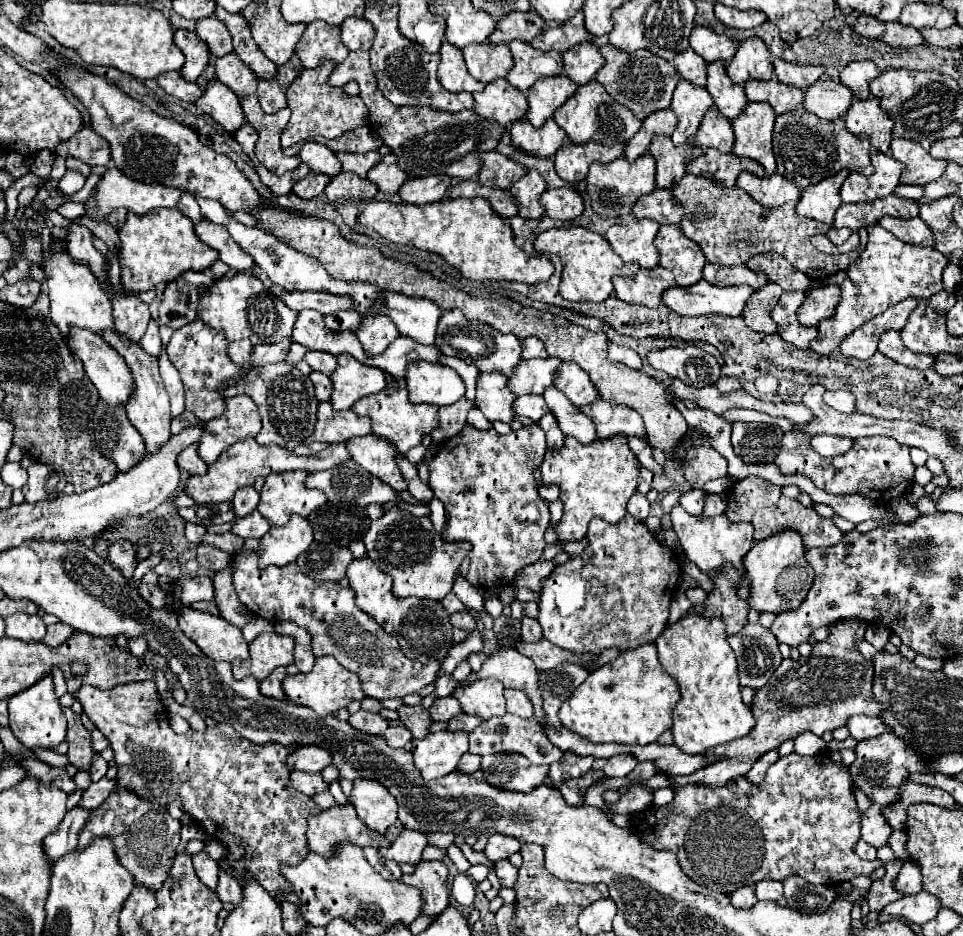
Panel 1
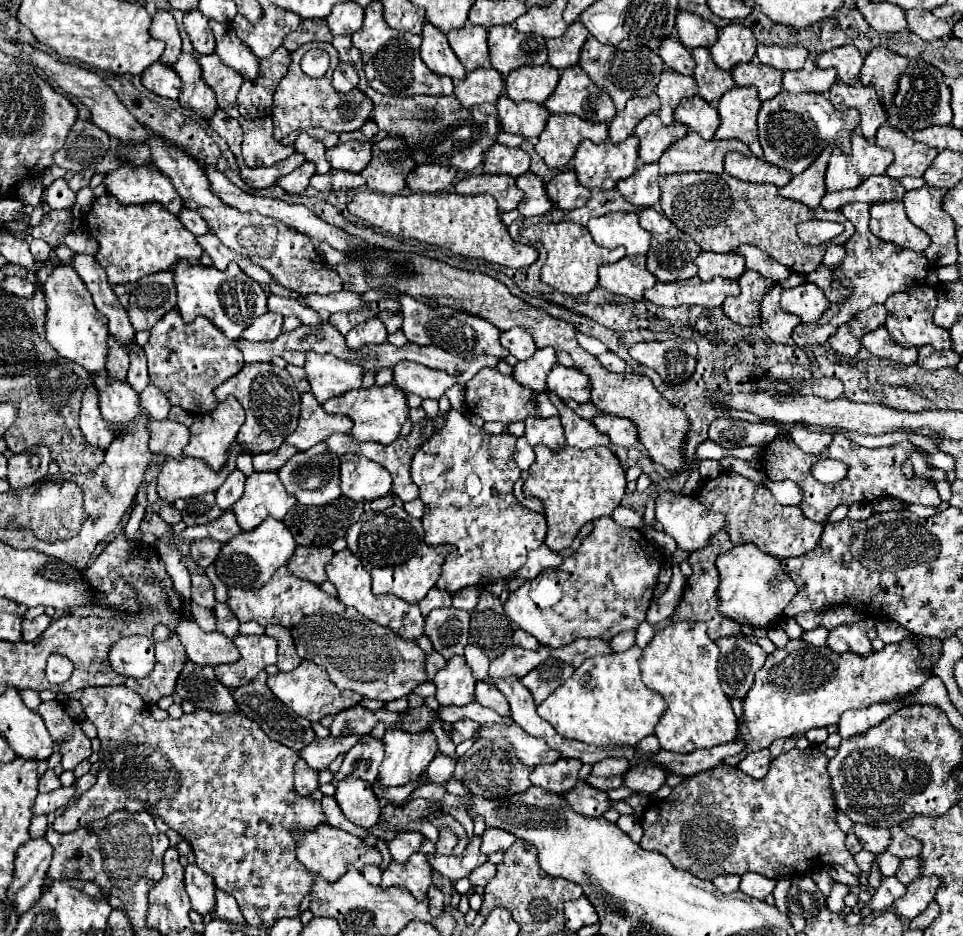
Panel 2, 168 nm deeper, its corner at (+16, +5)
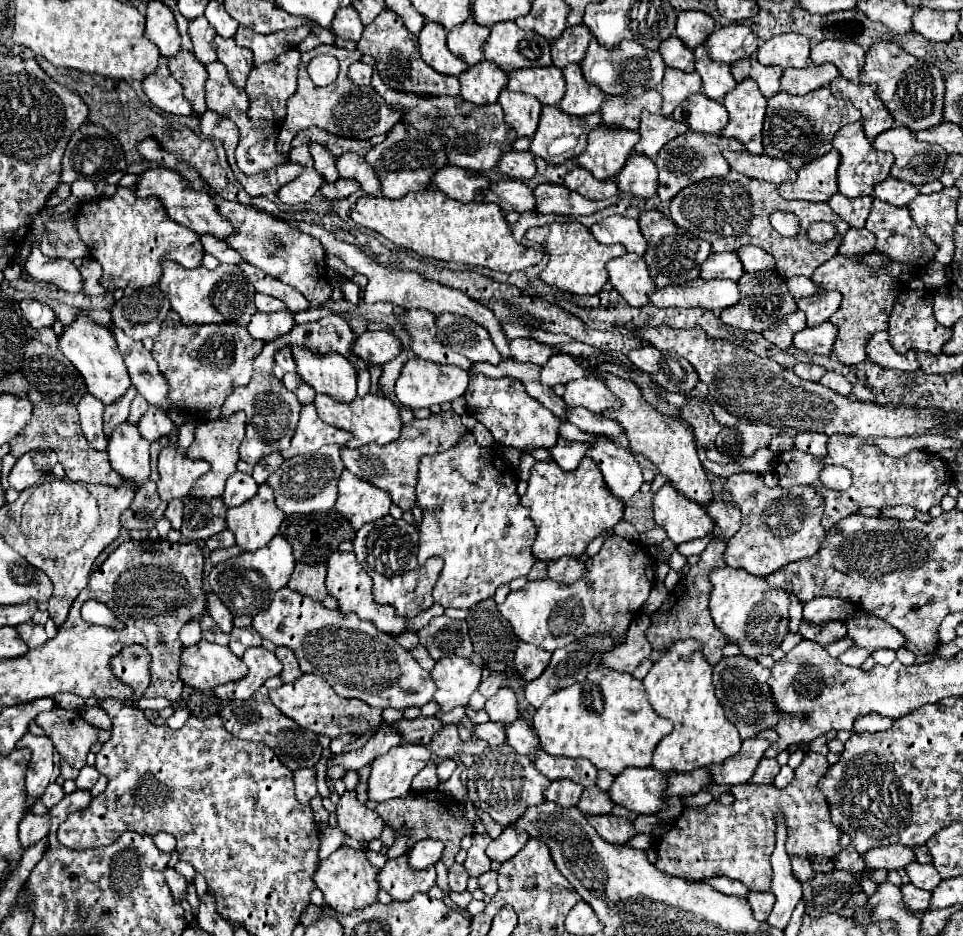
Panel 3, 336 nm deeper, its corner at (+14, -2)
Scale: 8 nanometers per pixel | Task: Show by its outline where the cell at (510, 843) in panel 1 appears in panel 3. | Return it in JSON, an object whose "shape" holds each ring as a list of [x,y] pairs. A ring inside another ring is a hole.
{"shape":[[[506,828],[496,840],[490,842],[490,846],[486,848],[486,854],[492,858],[492,860],[498,860],[498,862],[506,862],[510,860],[512,856],[518,854],[518,850],[528,842],[528,834],[526,830],[518,830],[518,828]]]}

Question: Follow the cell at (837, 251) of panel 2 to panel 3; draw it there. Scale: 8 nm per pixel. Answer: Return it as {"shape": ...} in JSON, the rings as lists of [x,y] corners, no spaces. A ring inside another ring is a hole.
{"shape":[[[850,228],[840,244],[840,254],[870,254],[874,252],[876,236],[866,228]]]}

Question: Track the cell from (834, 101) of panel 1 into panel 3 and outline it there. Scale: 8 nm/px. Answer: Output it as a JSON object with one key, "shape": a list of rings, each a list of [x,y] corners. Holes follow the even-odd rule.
{"shape":[[[834,64],[806,66],[802,70],[786,68],[780,78],[780,90],[790,92],[790,94],[808,94],[816,88],[828,86],[838,76],[840,76],[840,72]]]}

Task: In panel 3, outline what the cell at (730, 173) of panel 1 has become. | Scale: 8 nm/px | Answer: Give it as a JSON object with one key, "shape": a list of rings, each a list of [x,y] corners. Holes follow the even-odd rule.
{"shape":[[[686,132],[678,138],[672,138],[656,156],[656,168],[660,174],[660,182],[658,182],[658,196],[662,202],[670,202],[680,190],[684,190],[686,186],[704,180],[704,178],[712,178],[712,176],[724,176],[726,172],[730,172],[730,166],[726,162],[726,158],[722,156],[722,150],[744,150],[744,146],[734,138],[722,138],[718,134],[700,134],[700,132]]]}

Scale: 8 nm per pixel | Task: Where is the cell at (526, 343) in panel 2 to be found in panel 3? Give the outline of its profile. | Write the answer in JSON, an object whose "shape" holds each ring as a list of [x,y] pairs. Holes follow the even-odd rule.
{"shape":[[[516,338],[510,342],[510,352],[512,352],[512,358],[518,362],[532,362],[542,366],[556,352],[556,348],[548,344],[540,344],[530,338]]]}

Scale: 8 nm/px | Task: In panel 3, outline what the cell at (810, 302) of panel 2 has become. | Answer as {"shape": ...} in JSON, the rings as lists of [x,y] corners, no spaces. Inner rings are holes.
{"shape":[[[820,290],[818,294],[810,298],[800,298],[798,308],[806,312],[806,324],[808,326],[818,326],[826,322],[840,306],[842,294],[830,292],[830,290]]]}

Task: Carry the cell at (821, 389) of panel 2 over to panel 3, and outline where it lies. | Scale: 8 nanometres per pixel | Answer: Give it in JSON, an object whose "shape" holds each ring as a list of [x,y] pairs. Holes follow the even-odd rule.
{"shape":[[[828,370],[828,372],[820,378],[820,384],[832,388],[834,392],[838,392],[838,394],[842,394],[842,396],[848,396],[848,394],[852,392],[852,384],[850,384],[840,372],[834,372],[834,370]]]}

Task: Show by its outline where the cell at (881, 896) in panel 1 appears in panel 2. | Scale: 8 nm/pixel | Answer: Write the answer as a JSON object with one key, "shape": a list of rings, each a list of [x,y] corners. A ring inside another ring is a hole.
{"shape":[[[882,877],[880,887],[874,891],[874,895],[866,903],[866,907],[870,907],[874,913],[888,911],[892,907],[892,903],[898,897],[902,897],[904,893],[906,893],[906,885],[902,885],[898,879],[894,879],[894,877]]]}

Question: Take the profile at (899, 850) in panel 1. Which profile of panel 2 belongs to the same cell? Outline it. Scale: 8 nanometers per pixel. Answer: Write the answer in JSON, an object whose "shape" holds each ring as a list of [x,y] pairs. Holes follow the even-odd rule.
{"shape":[[[890,827],[890,835],[892,835],[892,843],[888,845],[888,853],[904,859],[904,857],[916,857],[920,853],[920,843],[916,839],[912,839],[910,835],[906,835],[900,827]]]}

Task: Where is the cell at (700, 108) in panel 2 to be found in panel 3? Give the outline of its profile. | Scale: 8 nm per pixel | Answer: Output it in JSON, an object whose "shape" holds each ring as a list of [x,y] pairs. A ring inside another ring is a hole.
{"shape":[[[702,92],[692,94],[690,98],[686,98],[686,102],[676,106],[672,118],[678,122],[686,122],[692,132],[704,134],[718,134],[728,122],[724,104],[706,98]]]}

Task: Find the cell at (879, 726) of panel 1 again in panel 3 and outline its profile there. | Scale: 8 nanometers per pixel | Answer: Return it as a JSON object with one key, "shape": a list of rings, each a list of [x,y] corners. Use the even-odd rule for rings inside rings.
{"shape":[[[870,712],[866,716],[860,716],[854,724],[854,732],[882,732],[882,730],[888,730],[892,726],[892,718],[886,718],[886,716],[880,716],[876,712]]]}

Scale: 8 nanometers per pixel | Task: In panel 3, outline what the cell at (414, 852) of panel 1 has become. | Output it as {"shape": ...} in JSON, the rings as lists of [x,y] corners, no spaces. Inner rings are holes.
{"shape":[[[430,838],[428,840],[420,840],[408,852],[408,864],[412,868],[424,870],[424,868],[428,868],[428,866],[432,866],[432,864],[436,864],[440,860],[442,850],[444,850],[444,846],[438,840],[430,840]]]}

